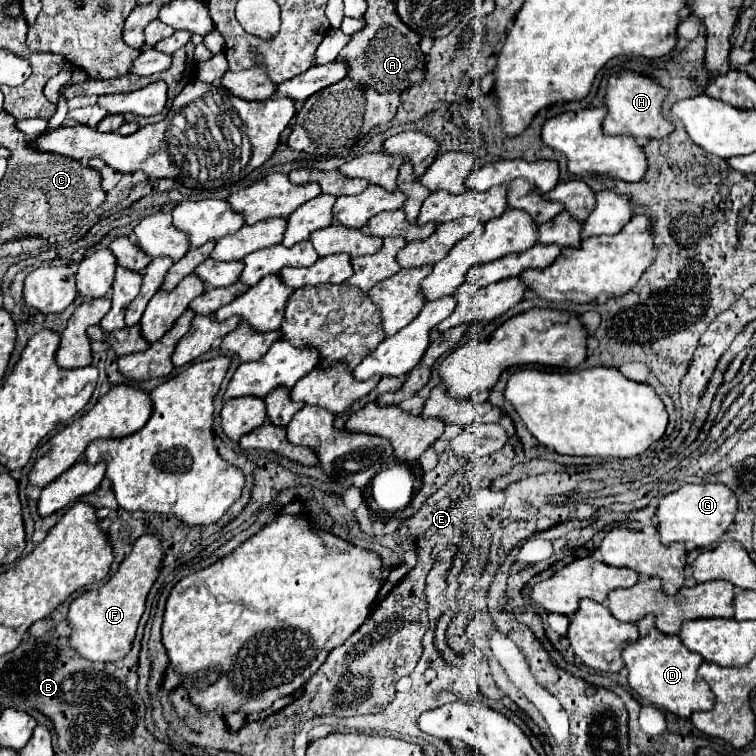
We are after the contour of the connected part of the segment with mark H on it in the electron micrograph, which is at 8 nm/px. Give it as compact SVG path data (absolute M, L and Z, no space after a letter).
M618 71L608 81L606 91L606 107L608 115L604 119L604 133L606 135L634 135L662 139L674 131L674 125L662 115L662 103L666 99L666 89L656 85L650 77L636 73L636 71Z

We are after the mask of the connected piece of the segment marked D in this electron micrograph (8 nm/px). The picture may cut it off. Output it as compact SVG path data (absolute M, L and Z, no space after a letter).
M648 615L637 622L640 639L636 643L630 643L626 645L626 649L622 651L622 659L628 667L628 681L630 681L630 687L634 689L634 693L640 695L640 699L644 703L652 703L660 709L666 709L682 719L690 719L692 713L696 711L706 711L706 709L712 709L714 707L714 693L712 689L708 687L708 683L698 675L698 667L702 665L702 655L698 653L692 653L688 651L682 643L680 643L680 637L678 635L666 635L662 631L658 631L655 625L655 617Z

